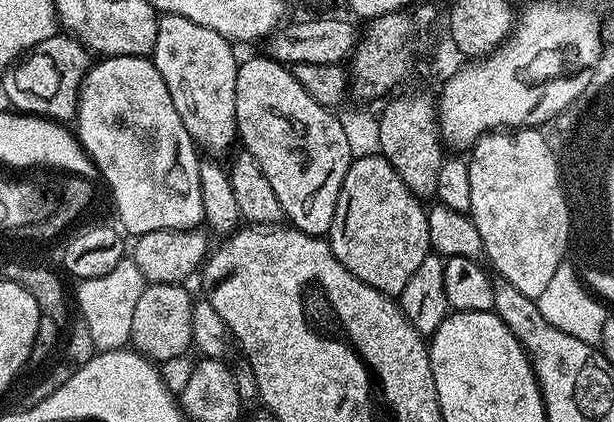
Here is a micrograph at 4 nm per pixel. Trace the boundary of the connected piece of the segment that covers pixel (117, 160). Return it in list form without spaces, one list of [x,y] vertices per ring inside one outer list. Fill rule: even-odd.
[[[139,56],[106,57],[98,62],[90,66],[80,87],[75,133],[111,191],[119,221],[124,227],[122,230],[138,237],[157,230],[198,228],[204,222],[202,187],[199,184],[201,161],[196,142],[183,126],[158,68],[150,58]]]

